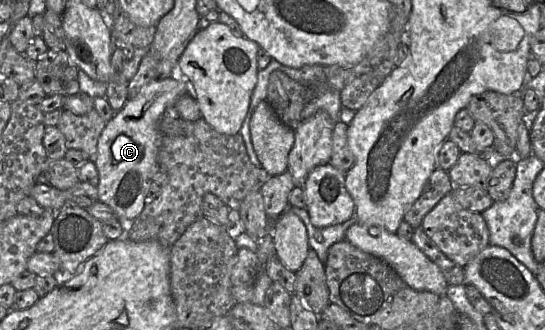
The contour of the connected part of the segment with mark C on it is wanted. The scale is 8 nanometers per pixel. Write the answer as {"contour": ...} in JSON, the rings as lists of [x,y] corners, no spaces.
{"contour":[[[171,76],[160,77],[145,84],[124,106],[106,122],[97,144],[93,162],[97,168],[98,201],[110,206],[116,217],[124,223],[136,219],[146,205],[146,193],[155,166],[161,134],[158,122],[166,110],[173,108],[176,101],[188,93],[184,81]]]}

